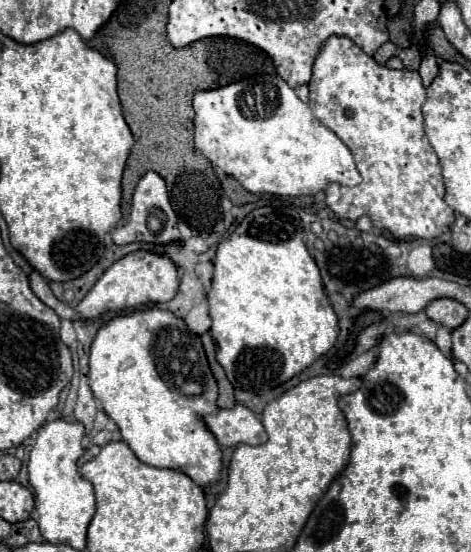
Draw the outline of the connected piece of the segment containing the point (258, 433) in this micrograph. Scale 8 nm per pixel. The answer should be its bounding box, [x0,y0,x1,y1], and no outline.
[203,405,267,447]

